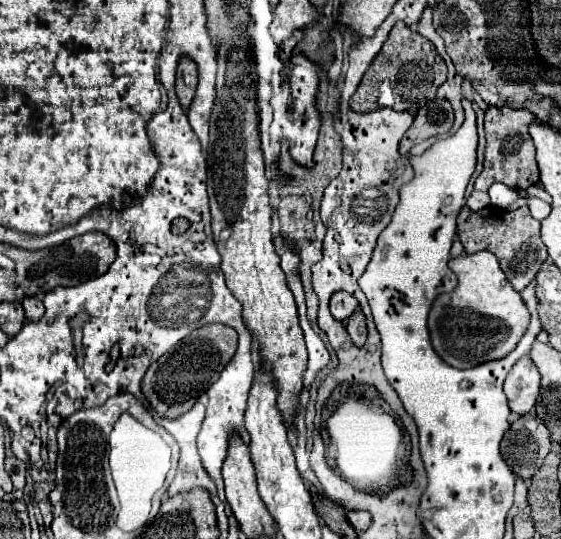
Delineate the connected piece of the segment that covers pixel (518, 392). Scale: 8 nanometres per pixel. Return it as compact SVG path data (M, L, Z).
M522 356L504 382L504 392L508 396L508 406L516 416L528 414L540 394L540 374L530 356Z

